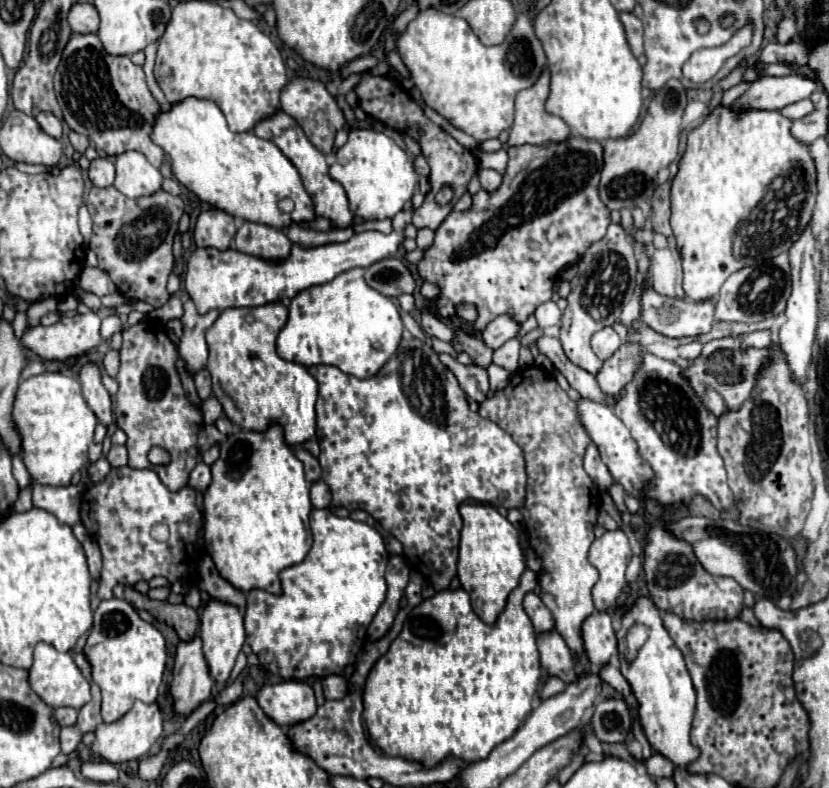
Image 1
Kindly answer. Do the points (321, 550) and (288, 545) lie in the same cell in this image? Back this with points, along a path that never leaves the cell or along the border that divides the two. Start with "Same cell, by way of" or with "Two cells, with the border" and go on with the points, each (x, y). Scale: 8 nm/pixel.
Two cells, with the border (281, 584), (280, 573), (284, 569), (296, 565), (296, 563), (301, 563), (312, 548), (313, 537), (309, 518), (313, 509)

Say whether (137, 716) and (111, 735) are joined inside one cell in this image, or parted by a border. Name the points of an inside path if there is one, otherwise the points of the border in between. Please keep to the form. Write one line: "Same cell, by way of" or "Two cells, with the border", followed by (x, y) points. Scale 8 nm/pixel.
Same cell, by way of (125, 728)

